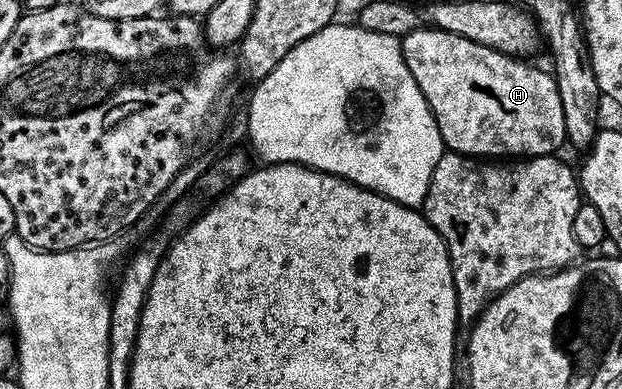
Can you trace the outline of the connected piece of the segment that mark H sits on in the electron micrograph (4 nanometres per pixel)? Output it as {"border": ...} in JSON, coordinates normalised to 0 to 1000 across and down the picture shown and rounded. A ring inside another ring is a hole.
{"border":[[[678,75],[664,80],[645,103],[645,134],[654,157],[654,177],[661,177],[661,198],[674,219],[674,229],[682,239],[686,270],[706,321],[706,342],[712,352],[717,380],[735,388],[740,398],[757,398],[762,404],[855,404],[859,398],[886,398],[900,391],[900,378],[910,365],[907,337],[907,301],[904,262],[899,254],[899,229],[895,226],[891,195],[881,180],[868,183],[863,172],[855,172],[855,159],[839,157],[823,141],[810,141],[796,126],[783,126],[764,105],[751,105],[751,95],[727,90],[717,80],[701,75]]]}

